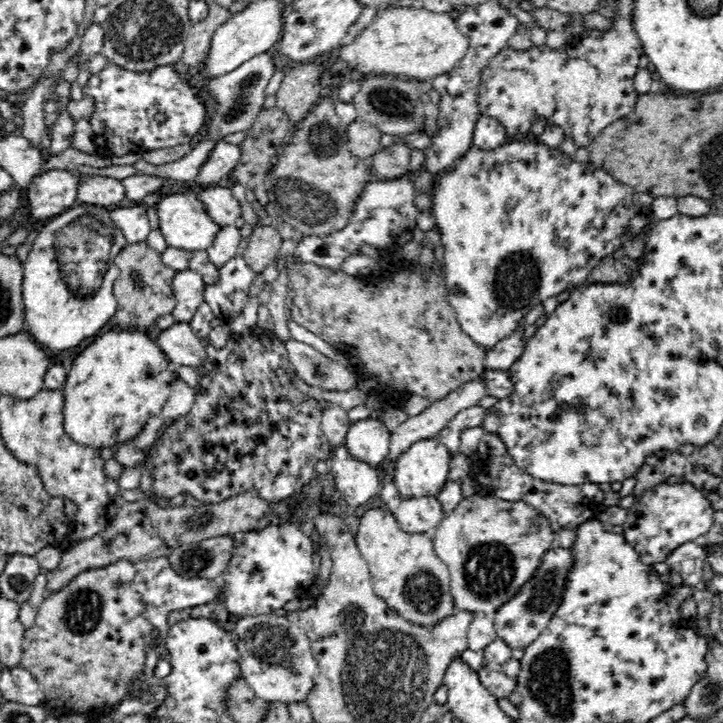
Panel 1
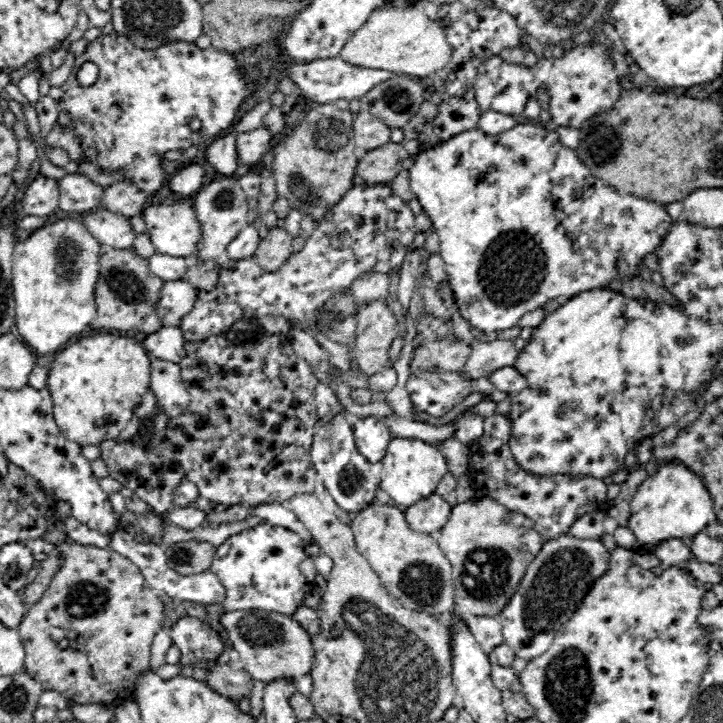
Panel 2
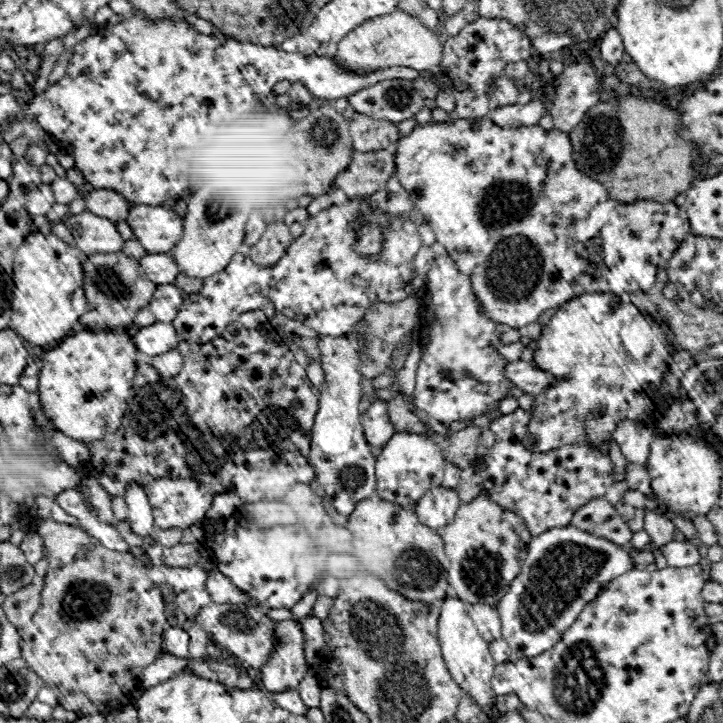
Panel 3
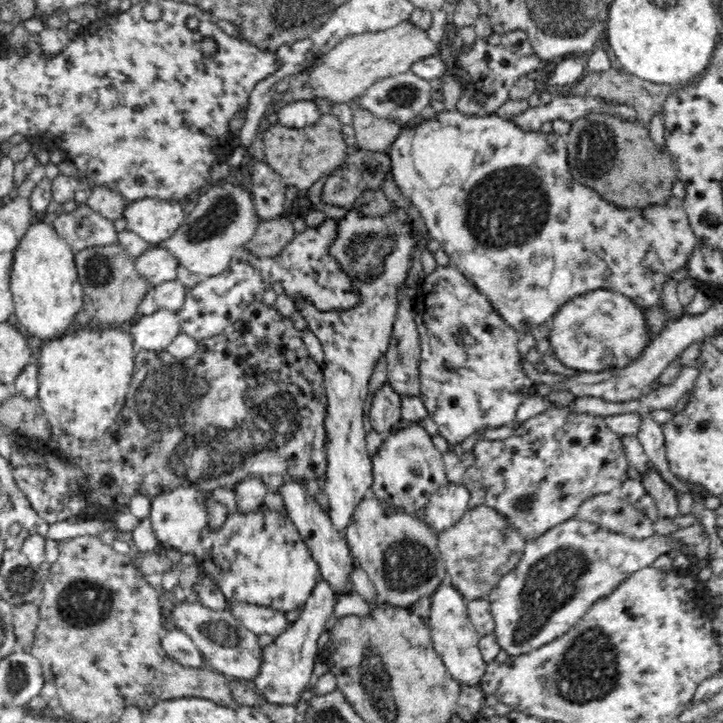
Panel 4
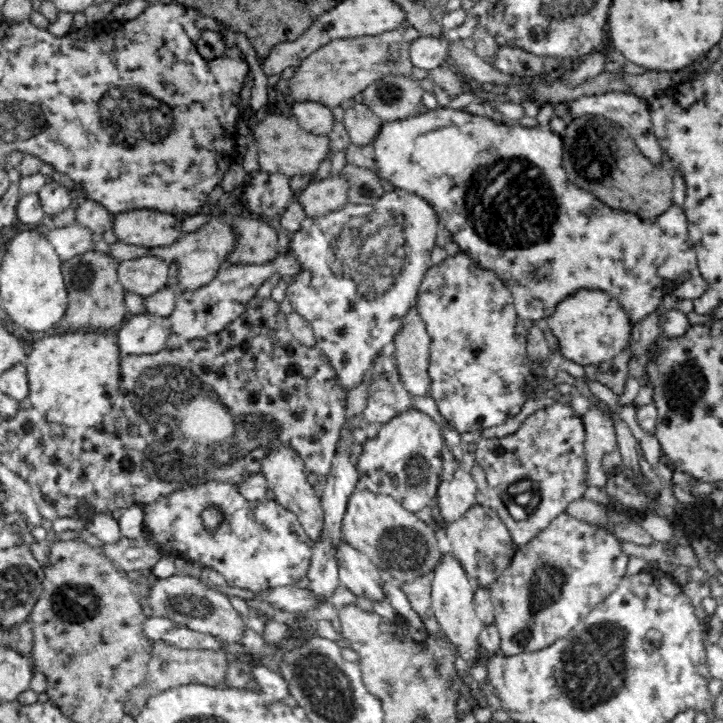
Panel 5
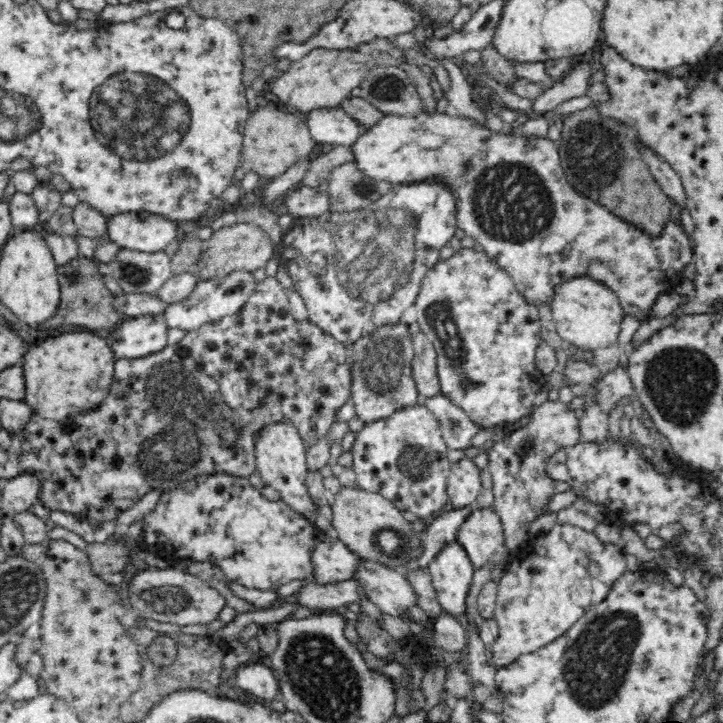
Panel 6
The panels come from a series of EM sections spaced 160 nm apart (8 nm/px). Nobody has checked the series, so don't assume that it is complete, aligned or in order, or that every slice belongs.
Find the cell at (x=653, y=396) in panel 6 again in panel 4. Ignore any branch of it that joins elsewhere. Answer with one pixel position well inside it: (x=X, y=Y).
(x=720, y=443)

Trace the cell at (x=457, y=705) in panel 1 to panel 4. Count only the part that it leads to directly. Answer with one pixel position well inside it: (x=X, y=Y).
(x=452, y=634)

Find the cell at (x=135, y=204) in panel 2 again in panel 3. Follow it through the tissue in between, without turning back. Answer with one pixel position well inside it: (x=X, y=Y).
(x=112, y=206)

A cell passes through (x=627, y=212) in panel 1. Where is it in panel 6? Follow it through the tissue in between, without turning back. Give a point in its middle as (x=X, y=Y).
(x=513, y=200)

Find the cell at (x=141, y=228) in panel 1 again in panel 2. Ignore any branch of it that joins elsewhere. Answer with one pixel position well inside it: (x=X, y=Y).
(x=114, y=231)

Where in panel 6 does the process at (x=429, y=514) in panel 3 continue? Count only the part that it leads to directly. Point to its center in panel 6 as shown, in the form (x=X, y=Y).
(x=464, y=486)

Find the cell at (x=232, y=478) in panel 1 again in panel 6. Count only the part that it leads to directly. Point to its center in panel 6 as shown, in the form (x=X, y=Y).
(x=162, y=426)

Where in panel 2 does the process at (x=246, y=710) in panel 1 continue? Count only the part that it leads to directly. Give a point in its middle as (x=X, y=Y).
(x=236, y=685)

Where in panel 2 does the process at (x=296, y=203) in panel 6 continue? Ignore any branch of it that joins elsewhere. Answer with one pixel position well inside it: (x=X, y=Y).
(x=380, y=166)

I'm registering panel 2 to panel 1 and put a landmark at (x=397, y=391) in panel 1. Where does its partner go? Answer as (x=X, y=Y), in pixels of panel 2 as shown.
(x=391, y=390)

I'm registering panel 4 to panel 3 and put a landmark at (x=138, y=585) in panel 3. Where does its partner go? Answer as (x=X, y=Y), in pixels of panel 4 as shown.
(x=143, y=592)

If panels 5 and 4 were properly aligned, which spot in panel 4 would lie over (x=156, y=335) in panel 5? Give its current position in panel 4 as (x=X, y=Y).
(x=163, y=328)

